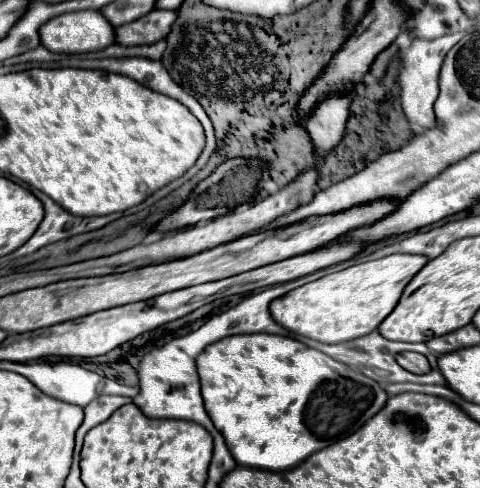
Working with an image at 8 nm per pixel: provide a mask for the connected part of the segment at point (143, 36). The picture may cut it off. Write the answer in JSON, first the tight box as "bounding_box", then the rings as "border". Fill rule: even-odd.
{"bounding_box":[116,10,176,46],"border":[[[152,10],[148,16],[116,28],[116,42],[122,46],[154,44],[168,36],[174,22],[176,10]]]}

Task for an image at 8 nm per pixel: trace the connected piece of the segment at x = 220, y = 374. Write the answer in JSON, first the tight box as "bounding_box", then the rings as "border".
{"bounding_box":[198,334,388,470],"border":[[[274,334],[228,336],[206,346],[198,356],[198,376],[206,412],[216,430],[226,438],[234,460],[242,466],[262,470],[286,470],[296,466],[310,454],[350,436],[362,422],[380,412],[388,400],[388,394],[376,380],[298,340]]]}

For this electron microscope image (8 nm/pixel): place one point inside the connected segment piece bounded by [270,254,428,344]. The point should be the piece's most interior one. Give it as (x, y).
(341, 306)

